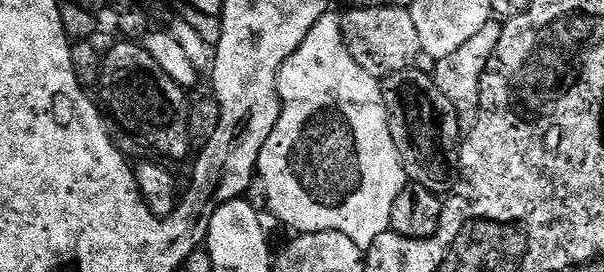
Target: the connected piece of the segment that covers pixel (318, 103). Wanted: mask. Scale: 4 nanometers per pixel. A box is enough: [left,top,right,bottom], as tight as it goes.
[257,19,407,250]

